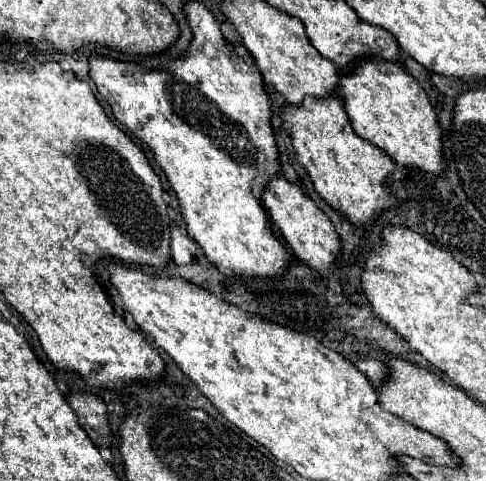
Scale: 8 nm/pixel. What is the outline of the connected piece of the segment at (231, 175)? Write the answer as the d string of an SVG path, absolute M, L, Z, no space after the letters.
M218 34L214 38L196 36L184 58L172 62L166 70L146 72L142 64L136 62L92 56L90 78L104 100L112 106L114 118L154 152L156 162L166 172L172 190L180 200L188 234L200 244L208 260L228 278L282 278L286 274L284 266L288 266L294 256L292 250L274 236L270 216L260 204L262 190L268 186L268 180L280 176L280 154L270 118L272 96L264 88L260 70L246 64L224 36L220 38Z

